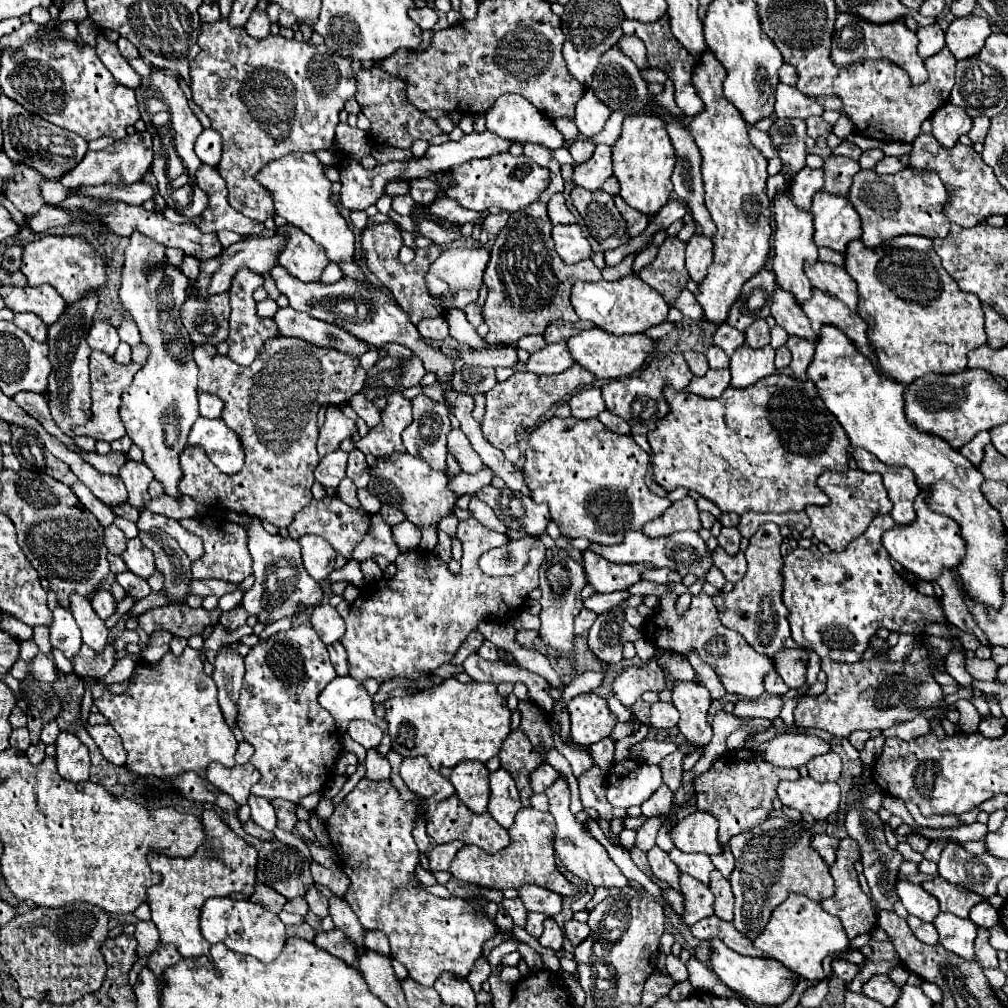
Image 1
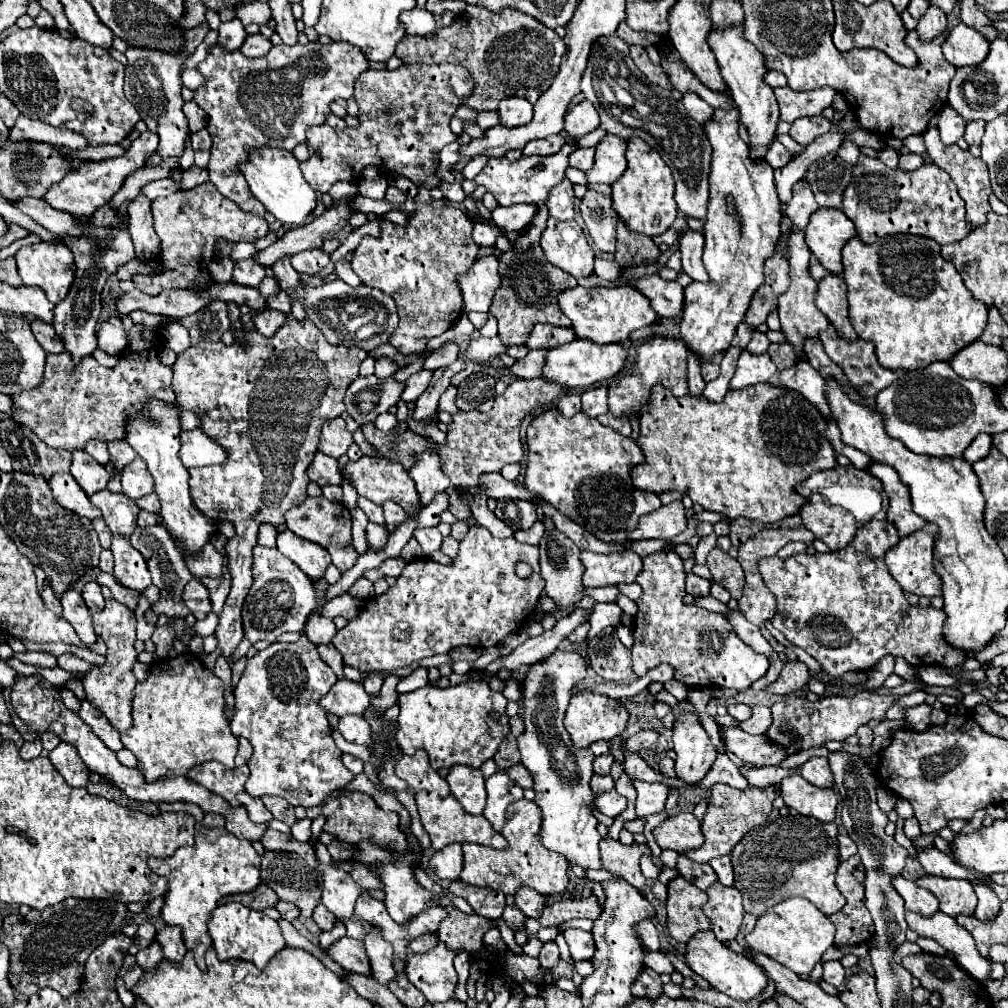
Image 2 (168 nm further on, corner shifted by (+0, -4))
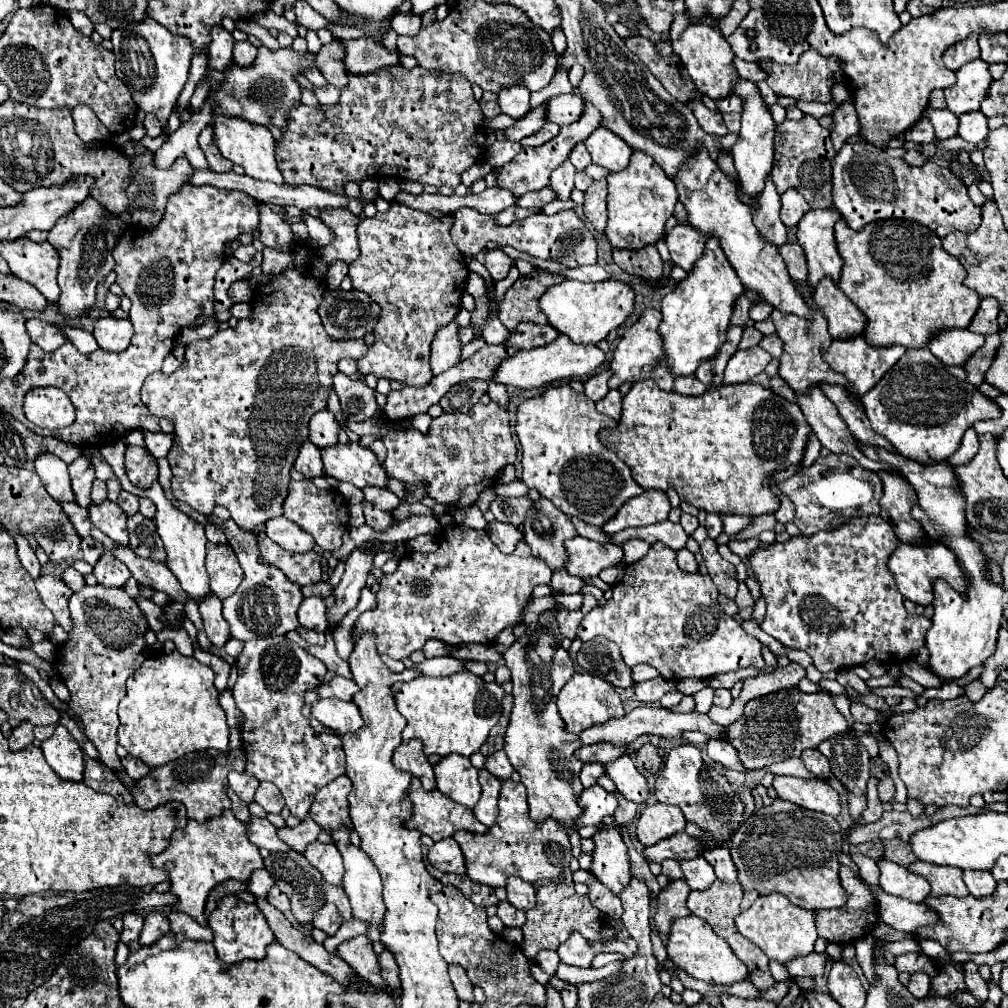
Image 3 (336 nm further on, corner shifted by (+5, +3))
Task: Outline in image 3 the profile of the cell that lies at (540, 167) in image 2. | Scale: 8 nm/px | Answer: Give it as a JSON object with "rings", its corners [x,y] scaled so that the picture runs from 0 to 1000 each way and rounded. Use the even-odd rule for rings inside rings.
{"rings":[[[579,102],[579,110],[575,114],[573,120],[569,120],[567,124],[562,124],[556,128],[556,132],[544,140],[544,144],[536,144],[536,146],[520,146],[506,162],[502,162],[498,168],[494,168],[494,186],[498,188],[504,188],[508,189],[512,195],[524,191],[524,189],[534,189],[534,188],[540,188],[546,184],[546,172],[563,158],[567,146],[575,140],[581,140],[585,136],[585,132],[589,128],[595,126],[595,120],[597,120],[597,112],[587,104],[587,102]]]}

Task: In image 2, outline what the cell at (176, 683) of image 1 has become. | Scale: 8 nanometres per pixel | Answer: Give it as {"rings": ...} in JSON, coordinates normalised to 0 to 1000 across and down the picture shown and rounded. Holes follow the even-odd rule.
{"rings":[[[180,649],[176,653],[164,653],[150,661],[146,675],[138,677],[132,692],[132,720],[120,728],[120,736],[126,744],[130,744],[136,752],[136,764],[144,770],[144,774],[152,776],[166,768],[186,770],[189,762],[215,754],[225,762],[231,762],[231,754],[235,748],[235,732],[231,730],[227,716],[221,710],[221,677],[205,665],[195,651]]]}

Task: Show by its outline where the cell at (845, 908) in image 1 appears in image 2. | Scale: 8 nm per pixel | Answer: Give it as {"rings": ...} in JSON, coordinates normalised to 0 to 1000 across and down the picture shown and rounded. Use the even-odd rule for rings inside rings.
{"rings":[[[851,847],[832,857],[830,861],[830,881],[838,889],[840,897],[834,901],[832,907],[822,909],[824,915],[830,919],[828,937],[856,937],[866,931],[866,911],[858,900],[857,879],[850,875],[845,864],[854,857]]]}

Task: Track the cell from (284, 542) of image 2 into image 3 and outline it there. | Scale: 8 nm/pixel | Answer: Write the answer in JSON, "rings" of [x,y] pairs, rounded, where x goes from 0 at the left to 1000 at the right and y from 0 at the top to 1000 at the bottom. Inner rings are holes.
{"rings":[[[272,513],[264,517],[262,529],[284,547],[298,549],[298,547],[308,547],[312,543],[308,529],[304,529],[298,521],[286,517],[284,513]]]}

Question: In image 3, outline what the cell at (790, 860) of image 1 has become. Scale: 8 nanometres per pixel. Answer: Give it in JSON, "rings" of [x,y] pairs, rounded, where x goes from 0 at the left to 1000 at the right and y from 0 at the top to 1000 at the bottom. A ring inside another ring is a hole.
{"rings":[[[770,793],[762,801],[756,801],[748,805],[734,822],[726,828],[724,836],[724,846],[726,852],[732,860],[732,876],[738,882],[750,882],[754,888],[774,884],[778,886],[788,898],[796,902],[825,902],[825,900],[835,900],[839,898],[839,884],[833,876],[831,870],[831,846],[835,846],[835,826],[833,818],[829,816],[827,811],[796,803],[784,795]]]}

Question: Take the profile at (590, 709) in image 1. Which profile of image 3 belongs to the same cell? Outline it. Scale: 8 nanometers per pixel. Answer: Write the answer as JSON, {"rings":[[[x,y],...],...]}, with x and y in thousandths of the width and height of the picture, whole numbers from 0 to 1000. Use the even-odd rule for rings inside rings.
{"rings":[[[569,668],[565,672],[565,676],[558,682],[558,686],[554,689],[554,705],[565,727],[577,727],[579,723],[583,723],[595,715],[619,711],[617,695],[615,695],[615,689],[611,688],[611,684],[605,678],[601,678],[599,674],[583,670],[583,668]]]}

